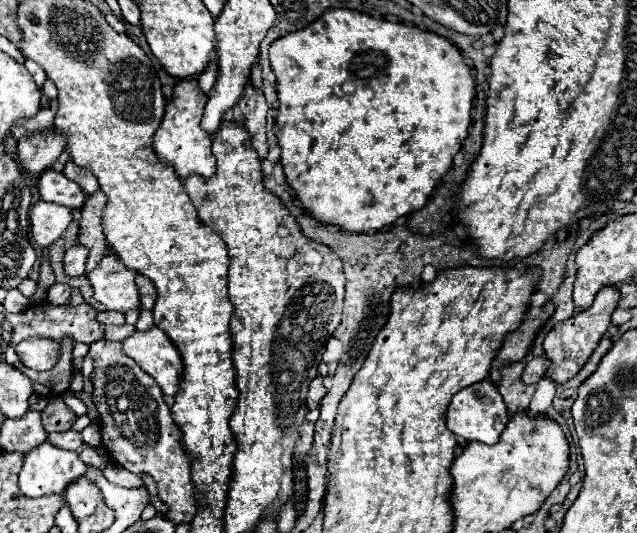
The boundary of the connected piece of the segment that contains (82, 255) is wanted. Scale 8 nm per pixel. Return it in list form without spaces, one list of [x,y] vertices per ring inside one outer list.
[[[74,244],[66,250],[64,254],[64,270],[68,276],[82,276],[86,270],[84,270],[84,264],[86,264],[86,258],[88,258],[90,250],[82,244]]]

